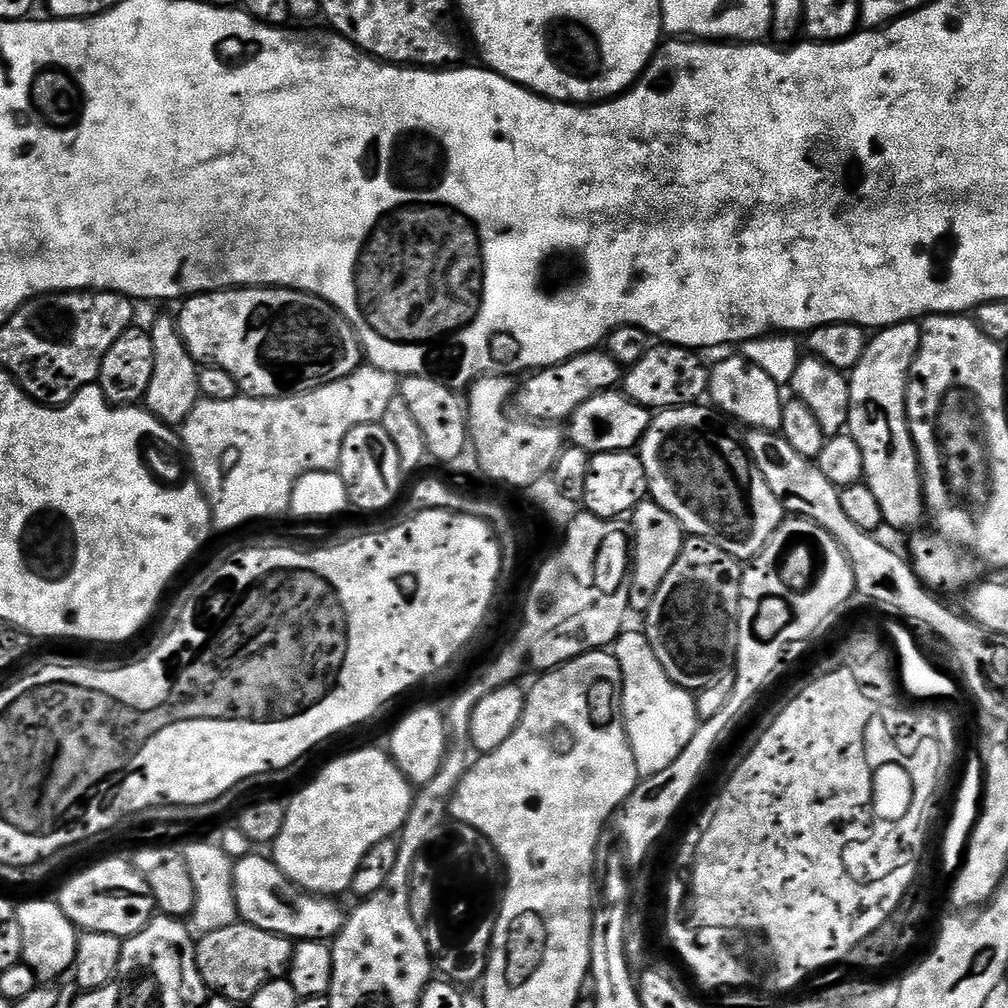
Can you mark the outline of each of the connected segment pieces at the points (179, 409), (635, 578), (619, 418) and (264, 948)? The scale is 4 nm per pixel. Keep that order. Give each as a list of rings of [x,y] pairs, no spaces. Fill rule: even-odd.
[[[168,316],[158,317],[153,322],[152,328],[150,327],[150,335],[154,342],[154,374],[150,378],[150,386],[146,390],[143,403],[161,424],[165,426],[171,426],[171,424],[183,425],[189,414],[194,410],[194,406],[200,403],[202,399],[200,394],[200,368],[196,359],[186,350],[186,346],[180,337],[177,321],[173,317],[172,320]]]
[[[645,498],[632,509],[630,513],[630,521],[632,520],[632,528],[630,524],[630,588],[632,584],[632,593],[627,593],[626,600],[634,611],[640,614],[647,613],[650,602],[654,598],[654,594],[662,586],[662,582],[671,573],[674,562],[678,562],[678,554],[682,554],[686,533],[684,527],[678,522],[678,518],[674,518],[674,514],[670,514],[663,508],[661,504],[657,504],[651,498]]]
[[[623,391],[603,392],[590,398],[590,402],[582,402],[582,406],[578,406],[578,410],[574,410],[574,414],[568,417],[566,436],[571,447],[581,448],[589,454],[627,452],[639,445],[652,418],[653,413],[649,409],[633,402],[632,399],[624,395]]]
[[[237,922],[203,933],[195,941],[195,946],[198,974],[209,993],[244,1006],[252,1001],[262,986],[266,986],[266,982],[279,980],[287,973],[294,944],[289,937],[258,930],[258,926],[253,924]]]

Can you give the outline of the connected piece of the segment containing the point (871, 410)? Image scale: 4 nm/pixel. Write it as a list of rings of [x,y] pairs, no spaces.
[[[916,322],[907,324],[891,324],[889,328],[881,328],[869,339],[868,344],[864,347],[864,356],[858,361],[856,367],[851,369],[848,385],[850,386],[850,408],[848,410],[848,426],[846,429],[847,435],[852,437],[853,442],[860,448],[860,457],[862,458],[862,473],[863,483],[867,484],[871,490],[873,498],[876,500],[876,506],[880,510],[880,514],[885,525],[889,524],[892,528],[912,528],[915,529],[921,519],[926,516],[924,507],[924,485],[920,475],[920,462],[916,459],[916,447],[912,441],[912,435],[908,429],[908,371],[912,368],[912,363],[916,357],[916,351],[920,345],[920,325]]]

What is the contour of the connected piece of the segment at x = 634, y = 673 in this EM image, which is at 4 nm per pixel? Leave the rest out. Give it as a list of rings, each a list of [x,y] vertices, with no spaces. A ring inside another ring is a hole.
[[[621,631],[614,645],[614,655],[624,683],[620,689],[620,715],[624,718],[624,729],[636,768],[641,777],[653,776],[666,770],[666,766],[686,750],[690,738],[694,738],[698,727],[696,696],[674,683],[666,670],[662,670],[662,662],[654,658],[654,650],[648,645],[643,631],[628,631]]]

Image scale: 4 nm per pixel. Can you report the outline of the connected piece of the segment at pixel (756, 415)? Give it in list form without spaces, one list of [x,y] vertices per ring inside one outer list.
[[[739,354],[728,356],[716,365],[713,363],[708,374],[707,395],[712,396],[711,403],[725,417],[733,416],[738,423],[745,424],[743,427],[748,430],[774,432],[780,428],[784,401],[780,392],[781,385],[776,384],[774,378],[770,378],[770,374],[758,370],[758,366],[754,366]]]

